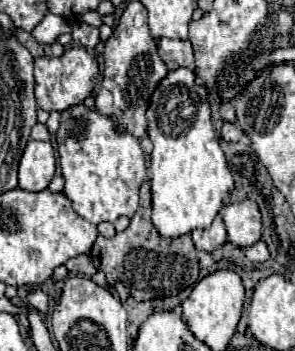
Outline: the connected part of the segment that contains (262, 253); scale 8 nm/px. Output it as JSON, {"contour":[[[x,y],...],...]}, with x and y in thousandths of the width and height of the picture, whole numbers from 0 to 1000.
{"contour":[[[875,687],[861,692],[847,709],[834,709],[834,732],[854,744],[854,749],[895,749],[915,738],[915,721],[908,721],[908,704],[895,687]]]}

